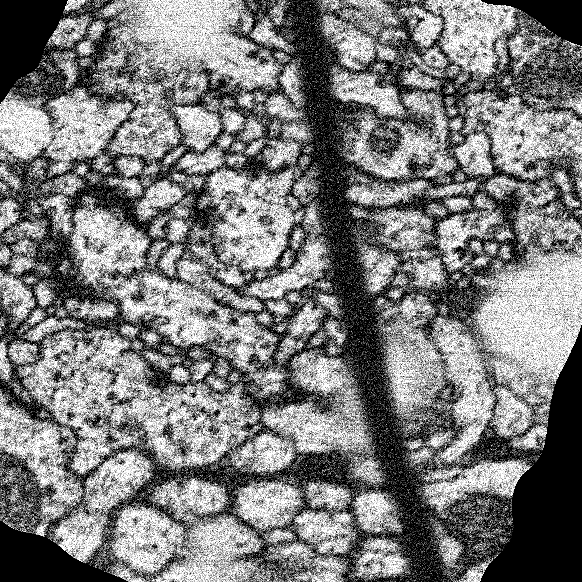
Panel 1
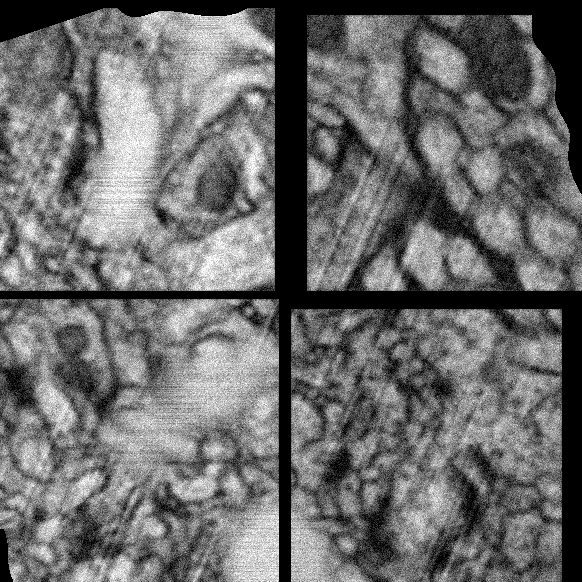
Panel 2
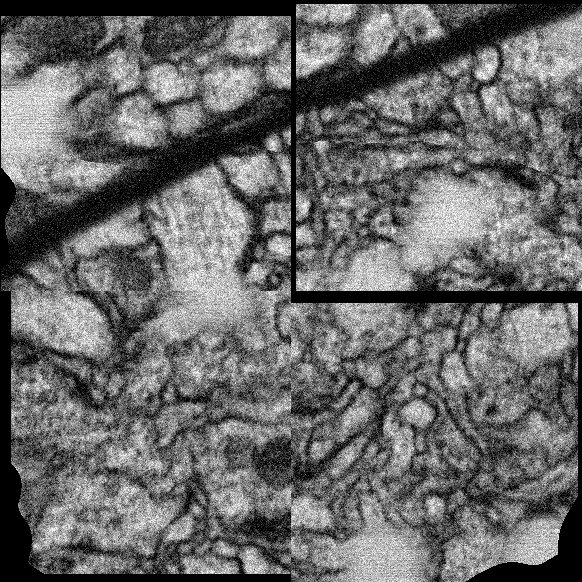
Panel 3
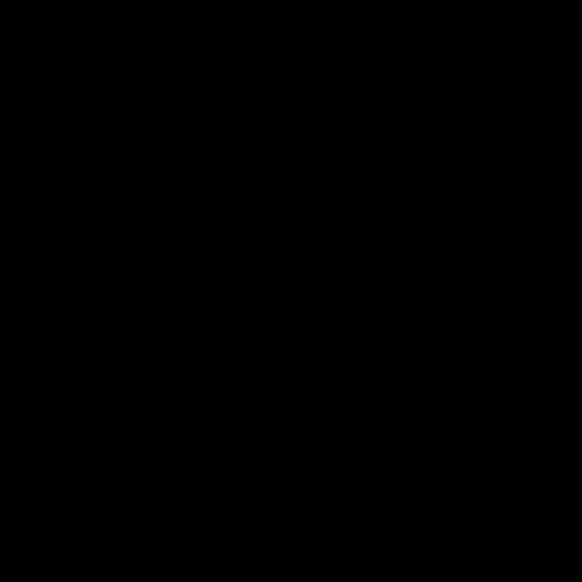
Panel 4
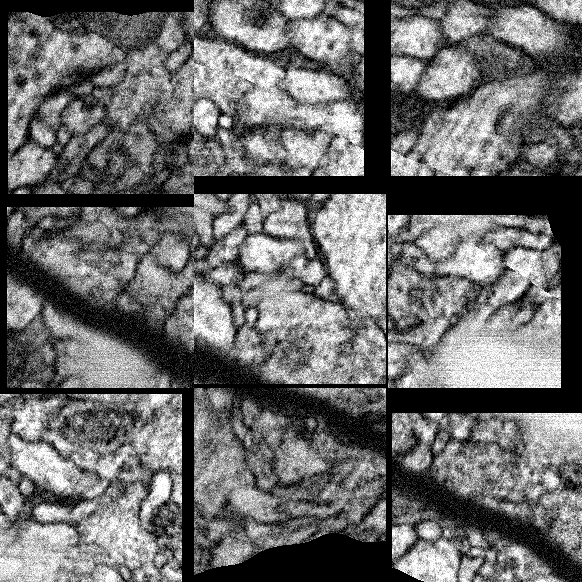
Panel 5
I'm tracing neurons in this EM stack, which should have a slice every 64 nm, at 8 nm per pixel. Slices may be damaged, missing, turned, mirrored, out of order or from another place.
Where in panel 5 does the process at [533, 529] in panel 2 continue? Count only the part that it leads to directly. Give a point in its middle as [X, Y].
[28, 166]

